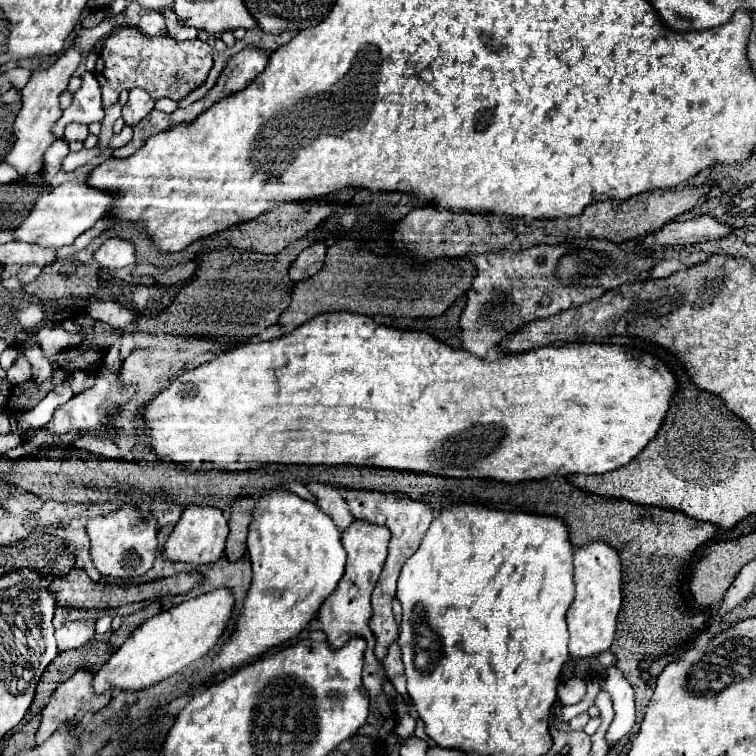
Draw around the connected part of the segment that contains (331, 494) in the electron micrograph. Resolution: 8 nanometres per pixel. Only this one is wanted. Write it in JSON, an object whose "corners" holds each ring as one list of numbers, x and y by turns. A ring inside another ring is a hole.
{"corners":[[316,481,306,483,306,487,316,497,318,507,332,517,332,521,336,523,336,527,340,531,346,529,354,521,352,513,346,507,346,501,338,495,336,489,330,489,330,485,322,485,322,483,316,483]]}

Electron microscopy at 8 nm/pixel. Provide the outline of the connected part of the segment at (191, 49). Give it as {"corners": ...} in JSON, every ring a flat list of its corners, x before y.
{"corners":[[122,27,106,37,96,63,96,79,102,87,102,105,110,107,124,89,144,89,152,99,170,97,180,101,192,89,202,85,212,67,212,47,206,41,176,41,172,37,148,37,136,27]]}

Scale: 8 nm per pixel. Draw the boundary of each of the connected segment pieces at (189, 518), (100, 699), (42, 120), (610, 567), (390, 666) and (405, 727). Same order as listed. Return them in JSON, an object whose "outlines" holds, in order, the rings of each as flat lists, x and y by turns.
{"outlines":[[[188,505,176,523,172,535,164,543,162,557,166,561,184,561,184,563,212,563,224,555,224,545,228,537,228,521,224,513,216,507,202,507,202,505]],[[80,669,66,683,58,685,50,703,42,709,42,723,36,733,36,743,46,741,62,723,78,723,86,711,98,711,110,703,112,691,94,693,92,689,94,673]],[[68,49,50,69,34,71,30,81,26,83,26,87,20,91,22,93,22,109,18,111,16,121,14,121,16,141,4,159,8,165,12,165,18,171,20,177,38,177,42,173,44,153,56,141,56,137,52,135,52,125,62,115,62,109,58,105,58,95,66,89,68,79,74,73,74,69,78,67,78,63,80,63,80,51]],[[596,541,576,549,574,553,574,581,576,597,566,613,570,631,570,657,598,655,610,649,616,633,616,619,622,607,622,565,616,549,610,549,604,541]],[[392,643,390,645,390,651,386,655,386,661,382,663,384,671,386,671,386,677,392,681,396,675,402,675,404,673,404,665,402,665,402,659,400,659,400,647,398,643]],[[400,715,400,717,398,717,396,733,398,733,402,739,406,739,408,735,414,733,414,721,408,721,408,717,410,717,410,715]]]}

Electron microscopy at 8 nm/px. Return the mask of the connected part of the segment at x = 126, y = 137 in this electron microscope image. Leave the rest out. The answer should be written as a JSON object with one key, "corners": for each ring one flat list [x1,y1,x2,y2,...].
{"corners":[[125,125,122,131,116,134,110,142,110,145,113,149,123,147,131,141,133,137,133,127]]}

